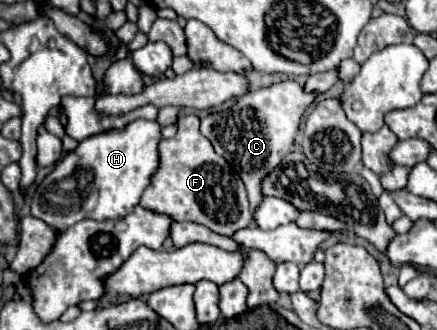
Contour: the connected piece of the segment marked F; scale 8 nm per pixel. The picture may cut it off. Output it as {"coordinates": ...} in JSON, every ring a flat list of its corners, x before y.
{"coordinates":[[193,113,179,115,177,135,163,139,159,145,161,169,153,175,153,181,141,195,139,205,153,213,163,213,175,221,199,223,213,233,231,237,235,231,245,229,253,215,249,211,249,199,245,185,233,167,213,151,207,137,199,133,199,117]]}

